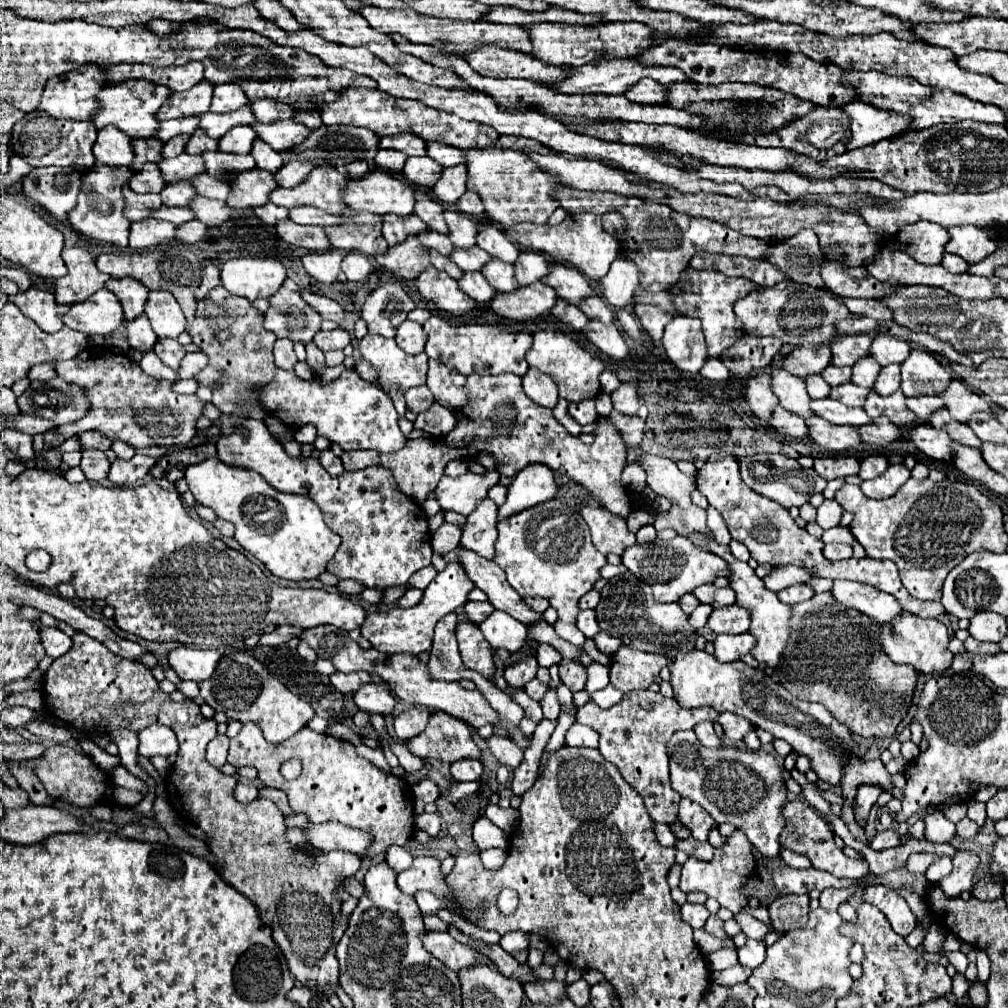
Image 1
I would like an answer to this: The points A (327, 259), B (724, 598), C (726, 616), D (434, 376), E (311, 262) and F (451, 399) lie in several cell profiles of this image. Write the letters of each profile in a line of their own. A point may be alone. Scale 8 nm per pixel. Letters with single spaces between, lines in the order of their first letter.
A E
B
C
D F

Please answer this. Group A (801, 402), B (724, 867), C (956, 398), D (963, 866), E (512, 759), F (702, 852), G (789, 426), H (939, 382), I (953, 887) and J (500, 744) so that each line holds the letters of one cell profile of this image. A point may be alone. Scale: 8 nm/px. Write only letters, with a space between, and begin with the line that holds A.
A
B
C
D I
E J
F
G
H

